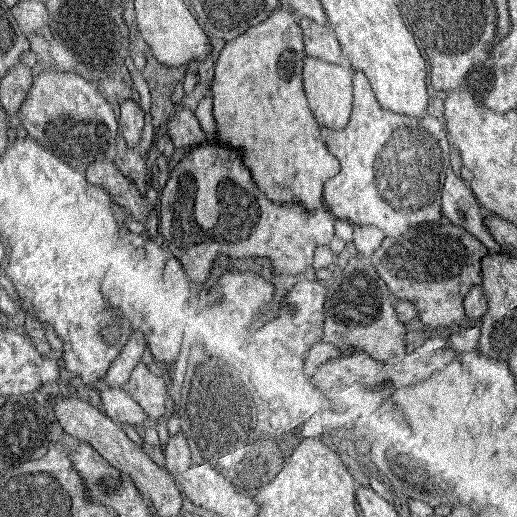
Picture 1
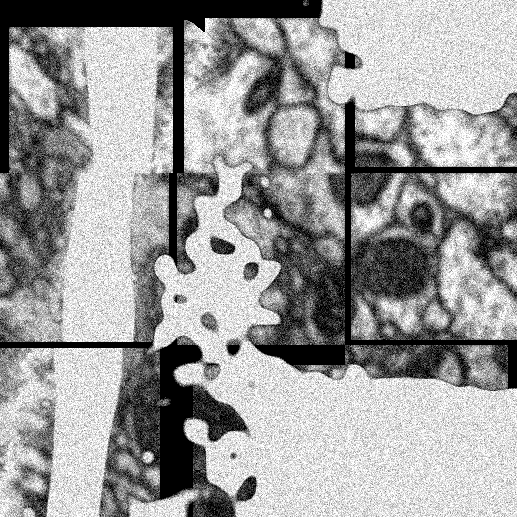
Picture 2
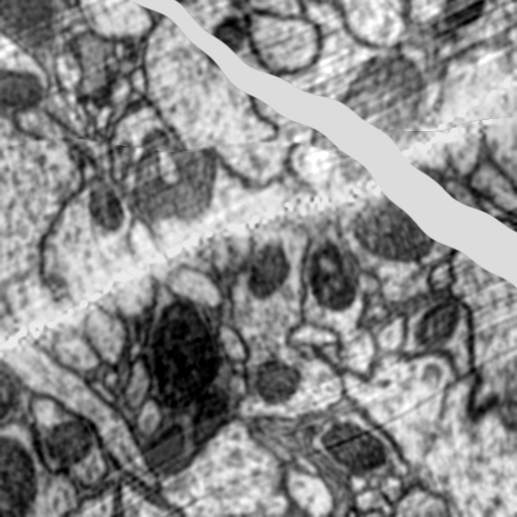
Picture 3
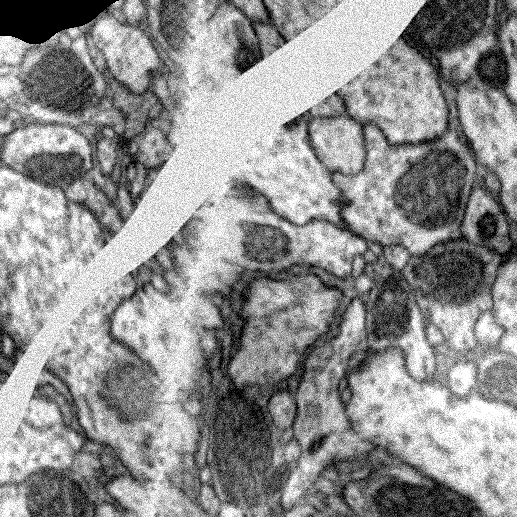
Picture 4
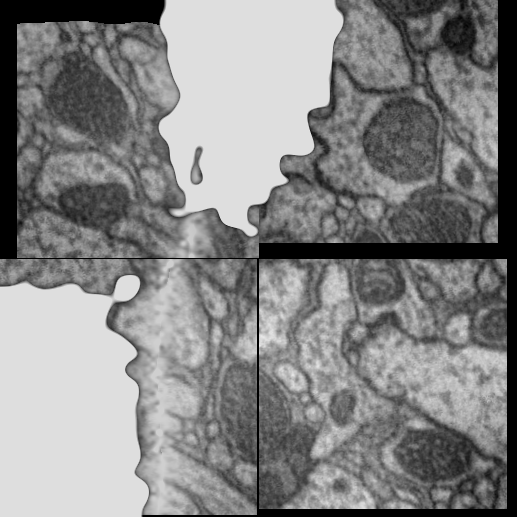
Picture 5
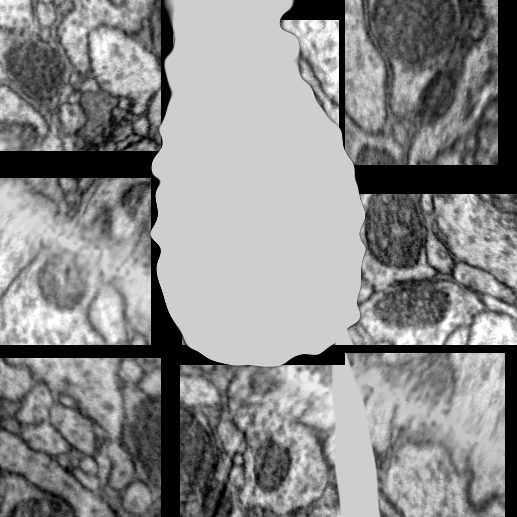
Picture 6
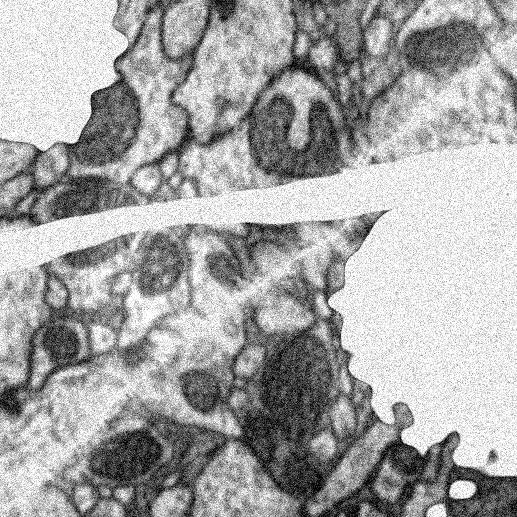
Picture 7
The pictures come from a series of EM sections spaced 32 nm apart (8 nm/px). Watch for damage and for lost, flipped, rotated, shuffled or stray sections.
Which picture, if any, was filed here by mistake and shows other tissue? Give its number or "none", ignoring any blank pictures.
none

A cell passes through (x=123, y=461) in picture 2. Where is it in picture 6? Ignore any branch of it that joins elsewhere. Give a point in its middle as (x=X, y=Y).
(x=122, y=474)

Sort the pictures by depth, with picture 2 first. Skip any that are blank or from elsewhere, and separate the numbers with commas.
2, 4, 5, 1, 7, 3, 6

